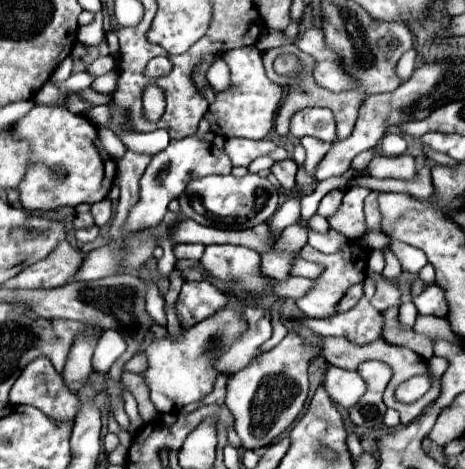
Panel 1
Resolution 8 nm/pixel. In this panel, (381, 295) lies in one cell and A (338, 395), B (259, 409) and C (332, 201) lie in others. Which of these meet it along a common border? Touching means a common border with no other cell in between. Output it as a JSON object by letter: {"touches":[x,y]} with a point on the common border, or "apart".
{"A":"apart","B":"apart","C":"apart"}

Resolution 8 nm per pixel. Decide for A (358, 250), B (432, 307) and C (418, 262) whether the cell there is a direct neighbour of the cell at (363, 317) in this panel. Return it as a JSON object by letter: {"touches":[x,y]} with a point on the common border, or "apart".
{"A":{"touches":[318,317]},"B":"apart","C":"apart"}

